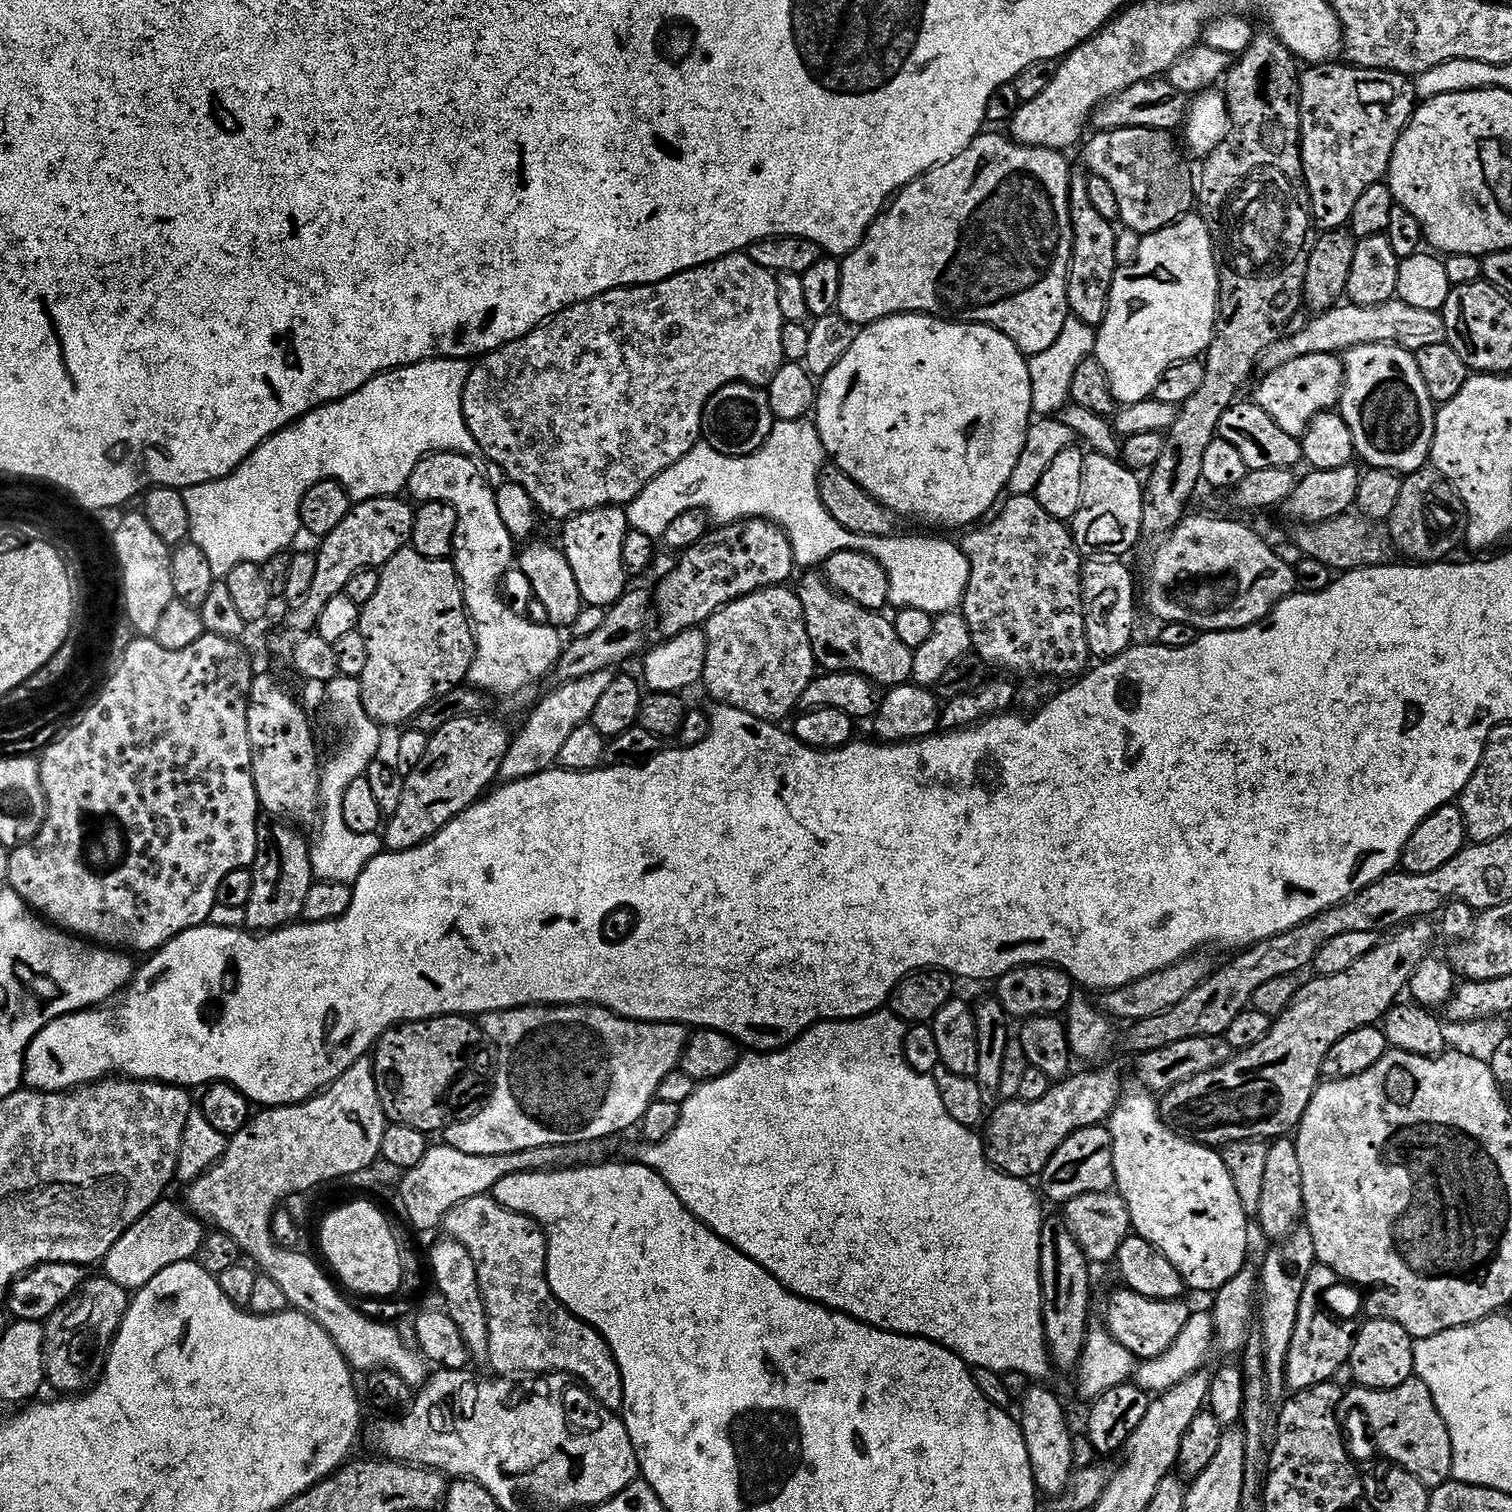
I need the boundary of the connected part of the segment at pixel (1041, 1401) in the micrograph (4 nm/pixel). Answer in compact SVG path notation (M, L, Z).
M1032 1386L1024 1396L1024 1417L1018 1423L1026 1438L1026 1450L1030 1454L1030 1466L1036 1479L1037 1489L1048 1496L1059 1497L1072 1479L1072 1436L1068 1433L1068 1420L1060 1400L1044 1386Z

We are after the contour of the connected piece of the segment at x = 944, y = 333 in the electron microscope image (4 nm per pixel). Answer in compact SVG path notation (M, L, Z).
M927 314L888 316L884 320L861 327L858 338L854 338L854 346L850 346L844 357L819 381L814 407L814 423L831 463L857 483L866 494L876 492L876 498L880 498L875 503L879 504L884 500L880 508L885 504L892 504L896 512L920 516L920 520L928 520L928 524L964 525L964 520L972 521L972 516L979 516L983 521L985 518L980 512L987 517L997 507L1014 474L1014 466L1018 466L1018 458L1026 446L1026 438L1030 431L1028 419L1033 419L1033 416L1030 370L1024 353L1015 341L989 324L953 322L948 318Z

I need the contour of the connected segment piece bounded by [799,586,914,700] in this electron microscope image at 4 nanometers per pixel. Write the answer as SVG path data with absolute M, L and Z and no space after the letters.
M822 586L813 596L801 591L799 598L817 665L824 667L825 664L828 670L856 672L878 688L888 690L885 696L889 700L892 700L890 696L896 696L896 691L900 692L898 686L912 680L913 649L904 645L902 638L898 638L896 625L889 617L887 620L852 600L843 600L843 595L828 586Z

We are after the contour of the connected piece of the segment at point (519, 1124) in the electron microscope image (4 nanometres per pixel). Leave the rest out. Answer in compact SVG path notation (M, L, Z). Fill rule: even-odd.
M533 1006L523 1009L524 1020L508 1020L512 1018L488 1018L483 1021L484 1032L492 1032L500 1044L504 1044L504 1064L516 1072L516 1080L508 1080L508 1084L496 1084L489 1079L488 1095L484 1097L484 1105L478 1117L480 1124L480 1152L484 1156L508 1156L511 1152L528 1152L531 1148L552 1148L555 1144L588 1144L591 1140L604 1140L607 1136L616 1136L627 1128L632 1128L643 1121L648 1107L657 1099L664 1079L680 1067L684 1058L684 1047L688 1045L689 1029L683 1024L646 1024L642 1020L625 1020L623 1016L609 1012L599 1006Z

